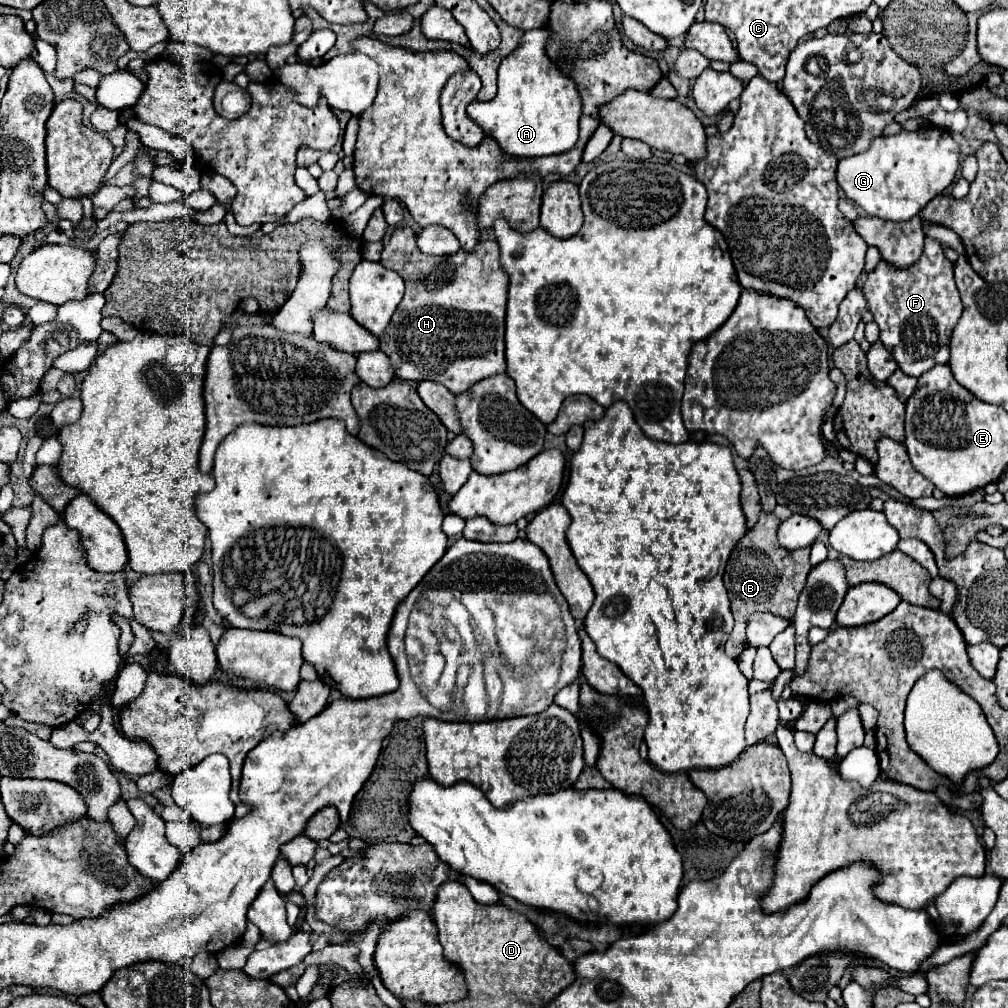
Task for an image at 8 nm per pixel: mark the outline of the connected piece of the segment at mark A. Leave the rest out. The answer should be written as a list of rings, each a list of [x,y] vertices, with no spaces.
[[[548,28],[524,32],[518,48],[498,68],[498,94],[488,102],[474,100],[468,106],[468,116],[514,158],[562,154],[572,150],[578,140],[582,96],[578,84],[546,54],[550,36],[552,32]]]

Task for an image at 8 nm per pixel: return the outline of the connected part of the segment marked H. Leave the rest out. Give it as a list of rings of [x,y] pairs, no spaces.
[[[408,226],[396,228],[390,242],[382,250],[382,264],[390,270],[396,268],[406,282],[406,296],[398,312],[380,336],[380,350],[392,360],[396,376],[402,380],[434,380],[460,394],[474,382],[494,374],[506,372],[506,298],[508,274],[500,268],[500,246],[496,240],[482,240],[472,252],[456,252],[452,256],[428,256],[416,248],[416,234]]]

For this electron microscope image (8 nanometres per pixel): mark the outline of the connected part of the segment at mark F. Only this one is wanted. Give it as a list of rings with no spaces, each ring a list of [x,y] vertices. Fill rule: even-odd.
[[[926,238],[920,260],[908,268],[892,268],[892,264],[882,260],[868,274],[862,290],[874,322],[880,326],[880,340],[900,370],[918,378],[936,364],[948,362],[952,330],[962,316],[962,300],[954,282],[954,264],[936,240]]]

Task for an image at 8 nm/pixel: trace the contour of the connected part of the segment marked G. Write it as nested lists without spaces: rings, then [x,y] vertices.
[[[920,128],[918,132],[902,130],[896,136],[880,136],[872,148],[842,158],[838,162],[838,186],[850,202],[860,206],[864,214],[884,220],[914,218],[934,196],[942,194],[958,170],[958,144],[950,132],[942,128]]]

